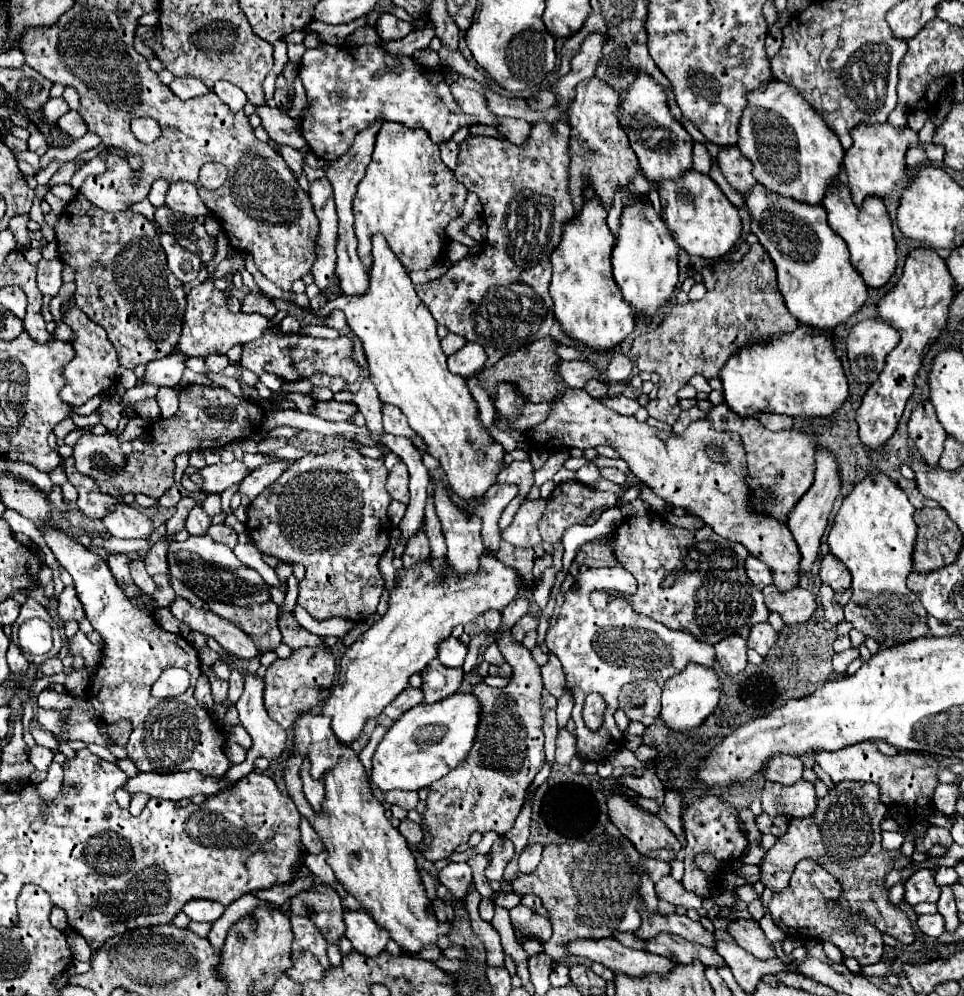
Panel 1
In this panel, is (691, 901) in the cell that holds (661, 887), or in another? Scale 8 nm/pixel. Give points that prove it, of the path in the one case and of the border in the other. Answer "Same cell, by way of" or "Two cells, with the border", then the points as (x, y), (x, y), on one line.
Same cell, by way of (685, 899)

